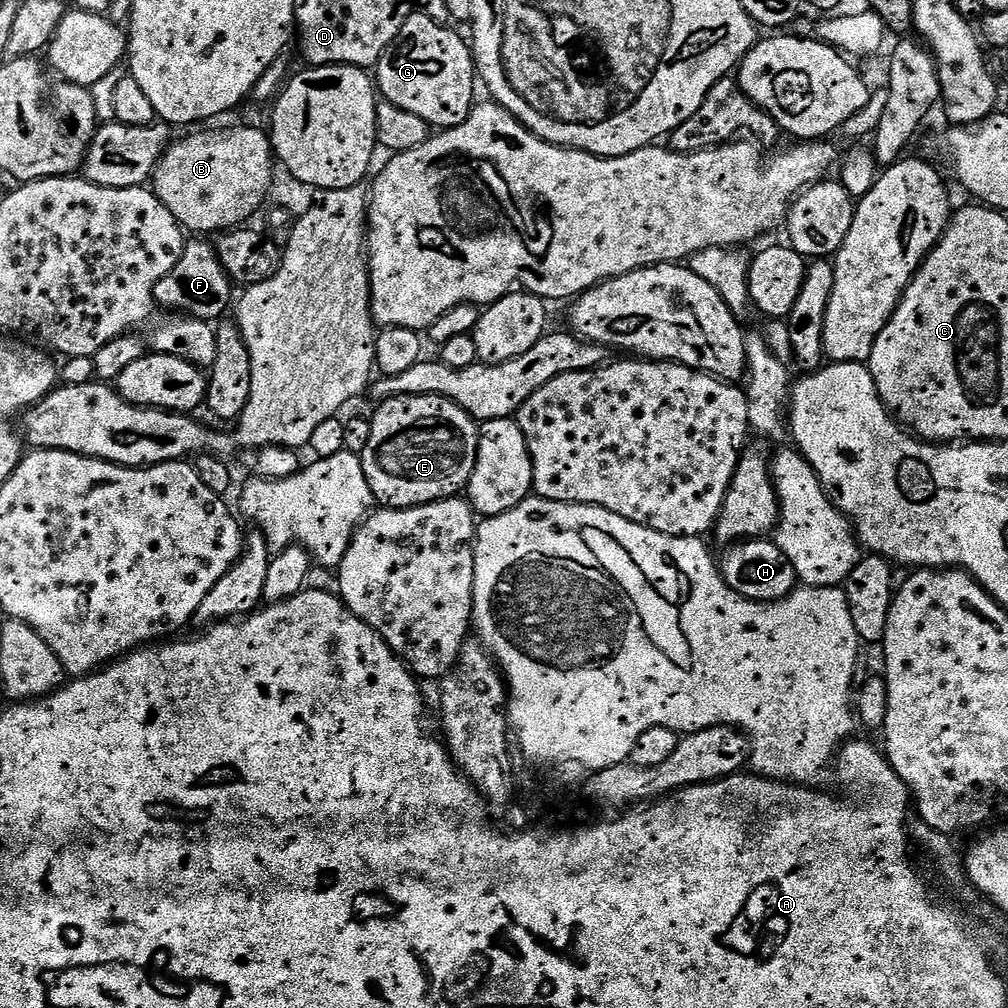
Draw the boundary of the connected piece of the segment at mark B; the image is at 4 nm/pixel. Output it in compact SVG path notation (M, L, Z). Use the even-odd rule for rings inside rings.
M212 128L178 140L156 163L150 184L181 228L192 234L232 230L247 225L248 219L265 207L274 165L272 142L265 129Z

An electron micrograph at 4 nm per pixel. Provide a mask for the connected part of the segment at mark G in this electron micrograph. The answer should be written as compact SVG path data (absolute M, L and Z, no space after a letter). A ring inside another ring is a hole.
M427 14L406 18L402 30L398 30L394 42L384 51L374 69L374 83L383 99L402 110L410 110L410 114L418 114L418 118L422 118L436 130L453 128L466 122L474 107L472 95L476 92L476 84L478 88L478 73L469 41L444 27L448 26L439 20L430 19Z

